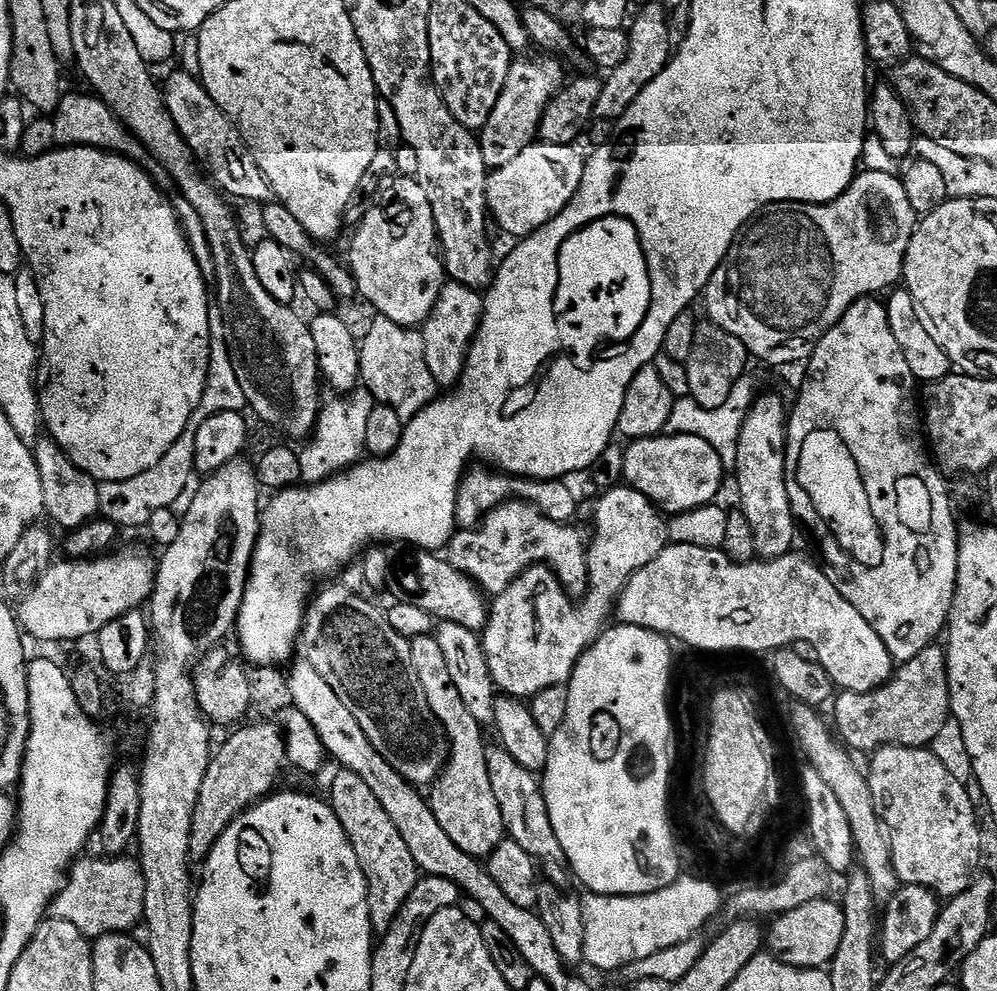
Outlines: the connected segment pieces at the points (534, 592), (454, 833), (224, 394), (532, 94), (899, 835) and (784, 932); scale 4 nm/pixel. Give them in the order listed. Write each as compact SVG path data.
M627 486L607 489L596 506L596 530L588 549L588 592L574 611L571 597L562 591L555 572L547 566L528 568L516 577L507 590L491 601L488 623L482 630L482 643L486 662L490 666L492 683L503 695L527 701L550 686L567 684L576 669L580 656L593 640L607 627L611 614L617 609L620 595L630 578L649 565L668 547L668 520L652 500L640 491Z
M435 635L410 640L410 662L414 662L414 674L418 674L418 682L422 682L422 690L426 694L426 702L430 702L434 718L438 718L448 735L448 760L444 764L444 771L430 788L434 818L438 818L442 830L446 830L450 842L454 842L458 850L468 856L487 858L506 839L506 833L502 810L498 810L494 789L490 786L490 770L486 770L486 750L489 745L484 741L485 729L476 721L474 714L466 710L466 702L462 702L458 686L454 686L450 678L446 657L442 655L442 646L438 646Z
M218 306L212 308L210 316L211 326L211 360L208 367L206 386L202 394L202 402L198 410L194 410L192 423L186 426L182 438L166 450L166 454L150 470L138 474L134 478L125 480L106 480L100 484L98 490L98 506L100 516L115 524L117 529L143 529L150 522L156 510L166 510L176 506L180 499L185 499L189 491L188 483L196 472L194 462L194 438L198 434L198 424L206 422L206 418L214 418L214 414L223 412L244 412L248 408L246 390L242 390L242 382L238 382L238 374L234 370L234 362L228 353L228 339L226 338L225 318Z
M540 54L537 60L524 59L528 58L520 58L513 63L506 86L498 98L498 106L494 106L486 126L478 132L482 156L492 170L506 166L506 162L514 162L526 146L537 143L544 111L566 83L565 65L559 59L548 54Z
M888 744L884 748L879 748L876 752L871 753L870 760L872 760L872 765L866 768L870 794L874 794L874 806L882 818L882 822L888 828L888 836L892 840L894 870L901 885L926 886L940 898L951 898L962 894L962 890L966 890L972 884L978 872L976 867L980 864L980 824L976 821L976 808L972 805L971 794L968 793L969 785L958 782L958 778L954 778L954 774L950 774L950 770L946 770L946 766L942 766L942 762L938 762L938 758L933 754L931 747L907 748L901 744Z
M832 898L806 902L806 906L798 906L798 910L783 912L775 917L771 924L772 929L769 927L766 932L767 947L771 955L791 968L823 969L830 965L838 953L845 929L841 905L835 899L832 901Z

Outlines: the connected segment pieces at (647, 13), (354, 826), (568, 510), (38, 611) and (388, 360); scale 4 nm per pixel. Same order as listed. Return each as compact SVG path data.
M663 3L648 4L640 13L635 16L630 24L630 54L628 60L622 66L611 69L607 73L608 80L603 81L604 89L598 98L598 106L596 107L596 116L601 120L611 120L613 122L620 119L626 114L626 110L630 110L630 106L638 98L638 94L642 94L642 90L646 90L646 86L650 86L650 82L654 82L654 78L658 78L658 74L662 74L662 70L668 61L674 55L674 47L670 42L670 26L668 25L668 12Z
M340 770L337 773L332 780L330 803L338 822L342 822L342 830L346 830L350 846L354 846L354 854L358 854L358 866L362 866L362 874L366 878L372 931L383 934L390 930L394 918L398 918L402 902L410 898L410 890L414 890L422 873L416 867L402 834L398 834L394 822L390 822L390 814L386 814L370 786L366 786L366 782L353 772Z
M492 470L484 471L488 472L469 471L460 481L460 491L456 494L456 522L461 529L478 527L486 516L509 498L523 498L534 502L545 516L559 524L569 523L573 519L571 516L576 512L576 496L564 485L567 483L563 479L526 480L523 476L497 474Z
M144 546L122 548L96 559L53 563L27 591L20 612L18 608L21 629L42 642L91 639L115 618L143 607L155 588L157 559Z
M377 315L376 321L368 328L368 333L362 336L360 344L360 384L368 387L368 391L358 388L345 396L334 398L321 409L316 423L316 431L306 450L300 452L299 461L302 467L302 482L311 486L320 484L329 477L339 475L353 467L365 453L367 423L376 404L386 404L399 414L405 422L414 419L418 413L438 396L438 385L434 374L430 374L430 366L426 366L426 350L424 337L416 328L403 328L398 322L390 322L386 317Z

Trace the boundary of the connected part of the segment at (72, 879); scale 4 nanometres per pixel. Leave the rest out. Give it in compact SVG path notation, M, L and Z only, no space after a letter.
M103 858L104 860L84 860L73 863L63 890L56 895L50 909L51 915L62 922L78 926L82 934L89 938L108 936L111 932L125 934L133 931L135 924L144 919L144 871L135 859Z

